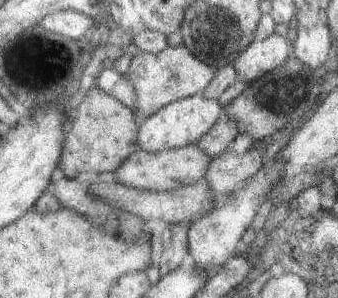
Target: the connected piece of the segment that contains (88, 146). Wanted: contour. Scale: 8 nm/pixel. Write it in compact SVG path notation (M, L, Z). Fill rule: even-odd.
M96 84L88 90L81 102L75 118L69 126L64 149L60 156L58 168L63 171L65 178L82 177L87 172L114 172L123 161L138 148L138 128L135 122L136 114L133 108L125 106L120 100L103 92Z

